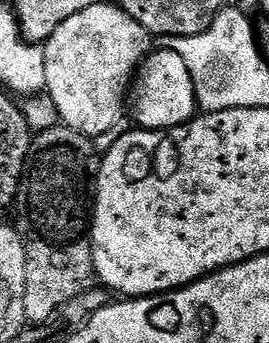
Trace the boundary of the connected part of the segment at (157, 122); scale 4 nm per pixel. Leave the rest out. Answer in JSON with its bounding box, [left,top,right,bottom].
[127,47,199,130]

